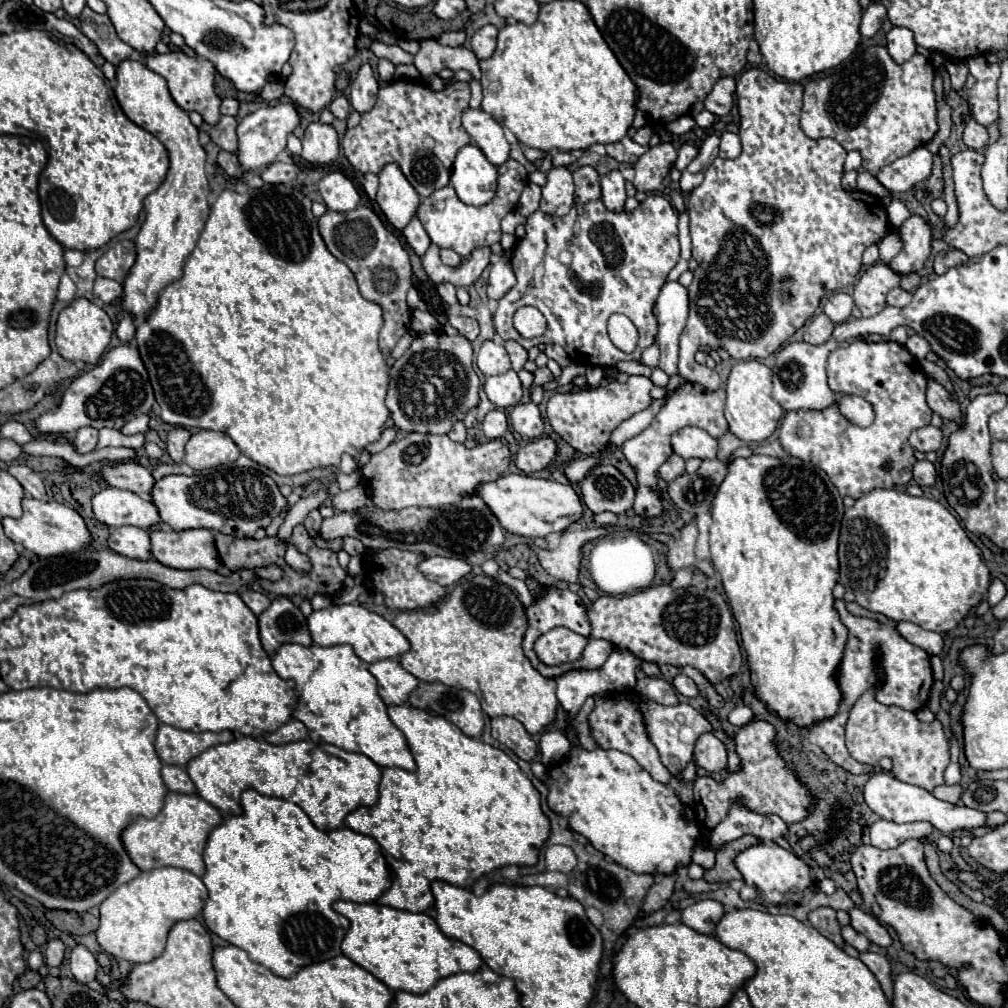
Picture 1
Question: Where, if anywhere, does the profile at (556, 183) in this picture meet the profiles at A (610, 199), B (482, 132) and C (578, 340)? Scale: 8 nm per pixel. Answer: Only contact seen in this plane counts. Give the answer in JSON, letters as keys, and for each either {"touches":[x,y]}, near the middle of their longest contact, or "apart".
{"A":"apart","B":"apart","C":{"touches":[550,214]}}

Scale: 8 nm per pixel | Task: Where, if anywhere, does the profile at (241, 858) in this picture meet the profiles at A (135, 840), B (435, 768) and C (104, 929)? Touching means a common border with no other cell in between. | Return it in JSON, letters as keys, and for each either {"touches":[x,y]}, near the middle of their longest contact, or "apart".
{"A":{"touches":[205,845]},"B":{"touches":[382,855]},"C":{"touches":[207,894]}}

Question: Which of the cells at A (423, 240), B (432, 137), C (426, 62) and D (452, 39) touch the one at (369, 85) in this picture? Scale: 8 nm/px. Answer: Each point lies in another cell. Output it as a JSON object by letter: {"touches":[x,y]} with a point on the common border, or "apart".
{"A":"apart","B":{"touches":[374,102]},"C":"apart","D":"apart"}

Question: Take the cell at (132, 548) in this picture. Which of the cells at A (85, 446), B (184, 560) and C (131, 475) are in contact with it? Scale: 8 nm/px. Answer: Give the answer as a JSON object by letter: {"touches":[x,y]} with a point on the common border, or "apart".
{"A":"apart","B":{"touches":[150,543]},"C":"apart"}

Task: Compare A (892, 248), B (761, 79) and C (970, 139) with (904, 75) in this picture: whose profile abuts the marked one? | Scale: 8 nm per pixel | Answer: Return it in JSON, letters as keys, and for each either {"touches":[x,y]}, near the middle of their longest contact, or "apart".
{"A":"apart","B":{"touches":[813,137]},"C":"apart"}

